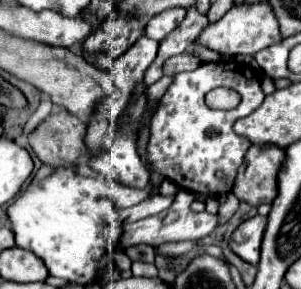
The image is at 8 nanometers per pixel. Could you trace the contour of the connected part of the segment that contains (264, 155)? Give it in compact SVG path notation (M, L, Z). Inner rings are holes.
M251 145L237 171L233 193L253 207L271 203L277 195L277 171L285 159L285 149L277 145Z

